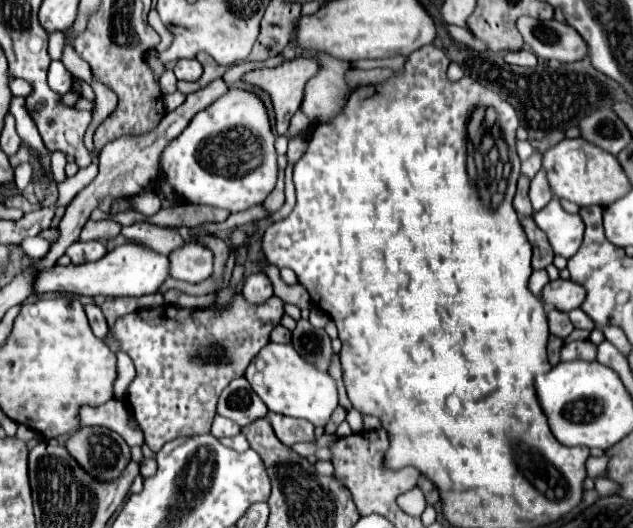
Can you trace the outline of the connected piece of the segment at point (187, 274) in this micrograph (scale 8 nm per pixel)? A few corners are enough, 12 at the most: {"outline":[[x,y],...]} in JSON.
{"outline":[[200,244],[170,254],[170,276],[200,284],[214,254]]}

